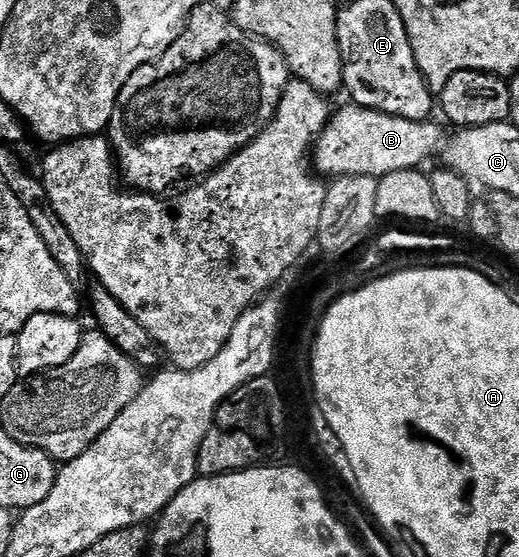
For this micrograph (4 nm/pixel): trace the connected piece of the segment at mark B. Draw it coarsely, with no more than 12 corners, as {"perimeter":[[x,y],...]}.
{"perimeter":[[346,103],[311,149],[322,177],[420,169],[434,122]]}

